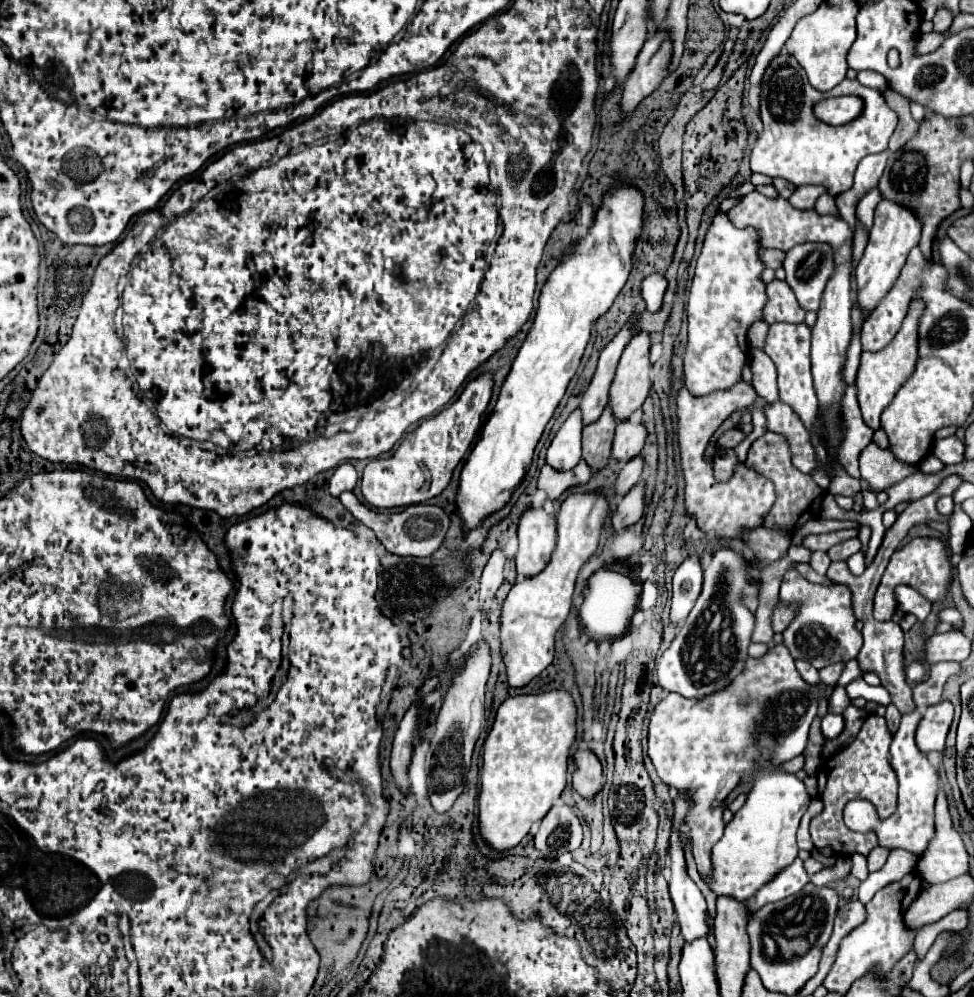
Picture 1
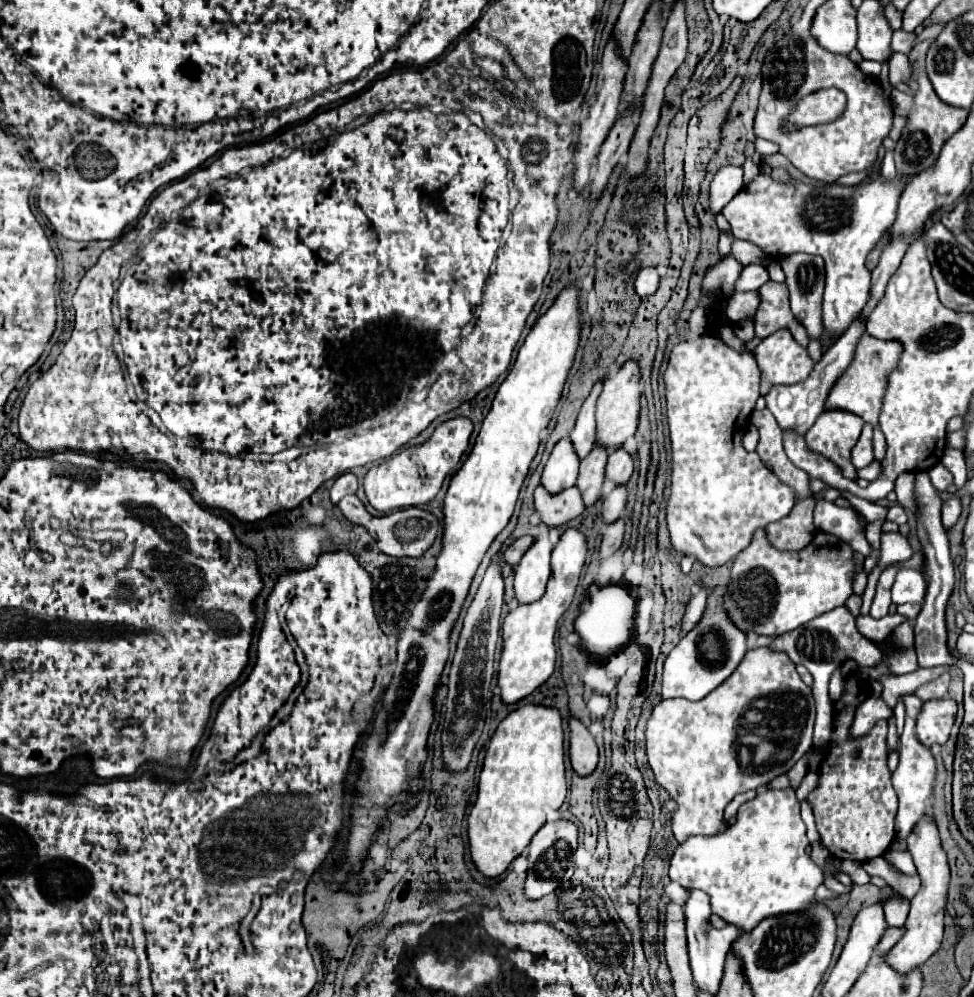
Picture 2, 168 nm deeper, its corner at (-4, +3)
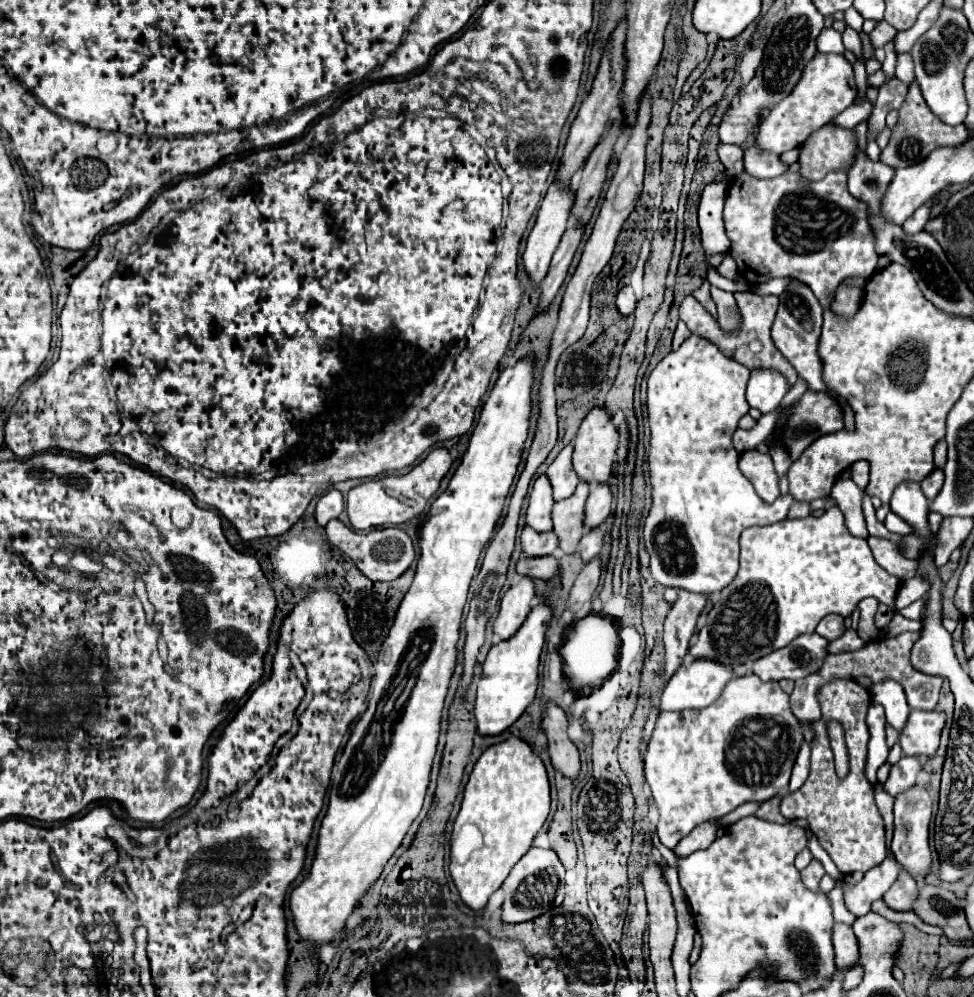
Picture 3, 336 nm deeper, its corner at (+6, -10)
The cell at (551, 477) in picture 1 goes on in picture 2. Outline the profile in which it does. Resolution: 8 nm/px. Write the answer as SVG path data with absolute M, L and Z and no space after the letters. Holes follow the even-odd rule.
M538 486L534 492L534 502L536 502L536 512L540 514L540 520L548 528L566 526L568 522L572 522L584 512L582 496L578 494L578 488L568 488L556 496L550 496L542 486Z

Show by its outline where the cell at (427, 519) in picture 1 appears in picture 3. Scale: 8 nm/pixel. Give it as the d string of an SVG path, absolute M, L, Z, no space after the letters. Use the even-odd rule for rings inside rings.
M332 519L326 525L326 535L332 545L336 545L342 553L346 553L356 567L372 581L392 581L398 579L414 561L414 545L412 539L400 527L386 527L386 529L372 529L368 533L356 533L346 527L340 519Z

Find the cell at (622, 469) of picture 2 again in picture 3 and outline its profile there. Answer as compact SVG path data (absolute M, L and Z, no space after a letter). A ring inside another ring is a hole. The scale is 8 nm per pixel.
M598 483L594 489L590 485L590 497L586 501L586 511L584 511L584 523L588 529L598 527L600 523L606 521L610 515L612 507L612 491L608 483Z

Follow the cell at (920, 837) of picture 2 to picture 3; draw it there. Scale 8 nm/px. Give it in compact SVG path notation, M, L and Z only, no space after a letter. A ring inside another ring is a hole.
M912 787L896 797L894 801L894 839L892 853L900 867L908 871L912 877L926 877L932 865L932 851L928 841L928 825L932 817L932 799L924 787Z

